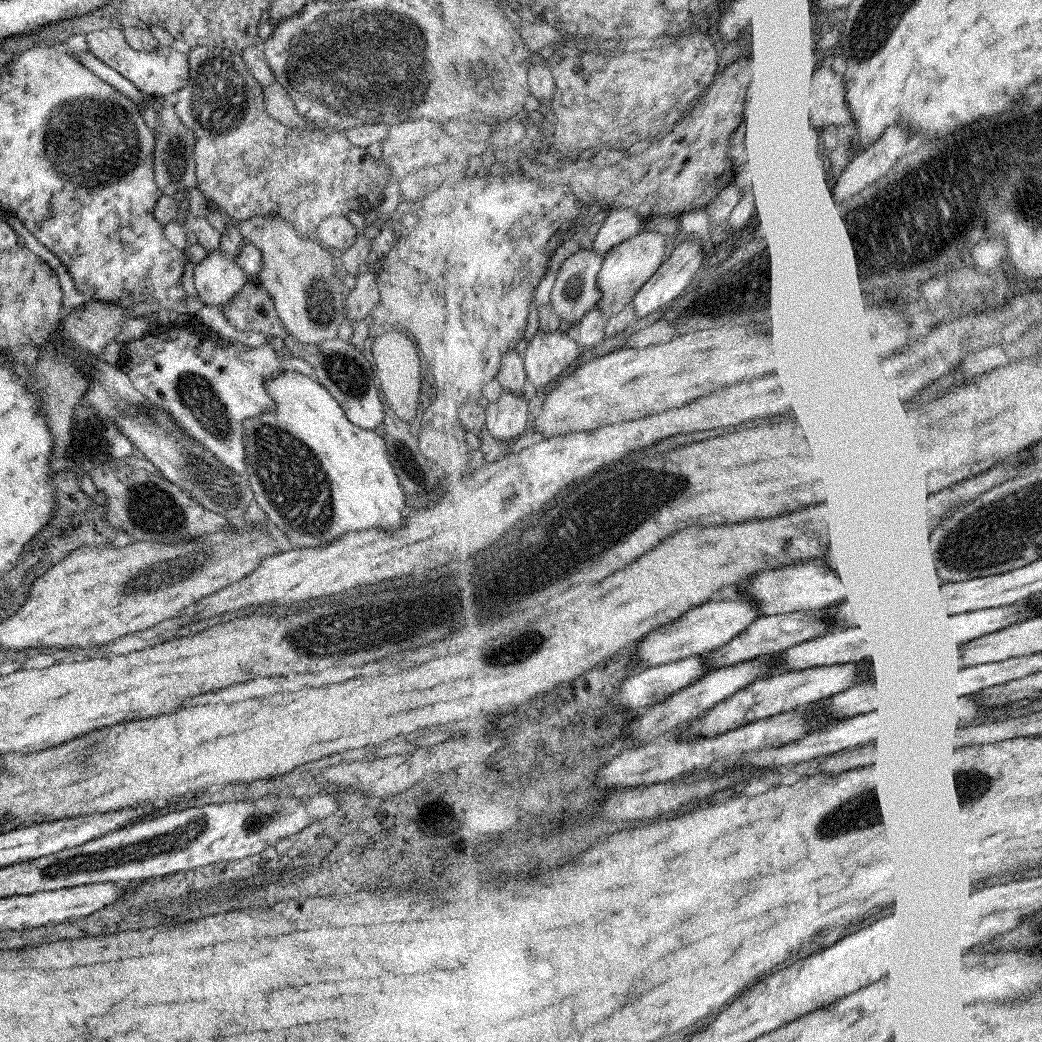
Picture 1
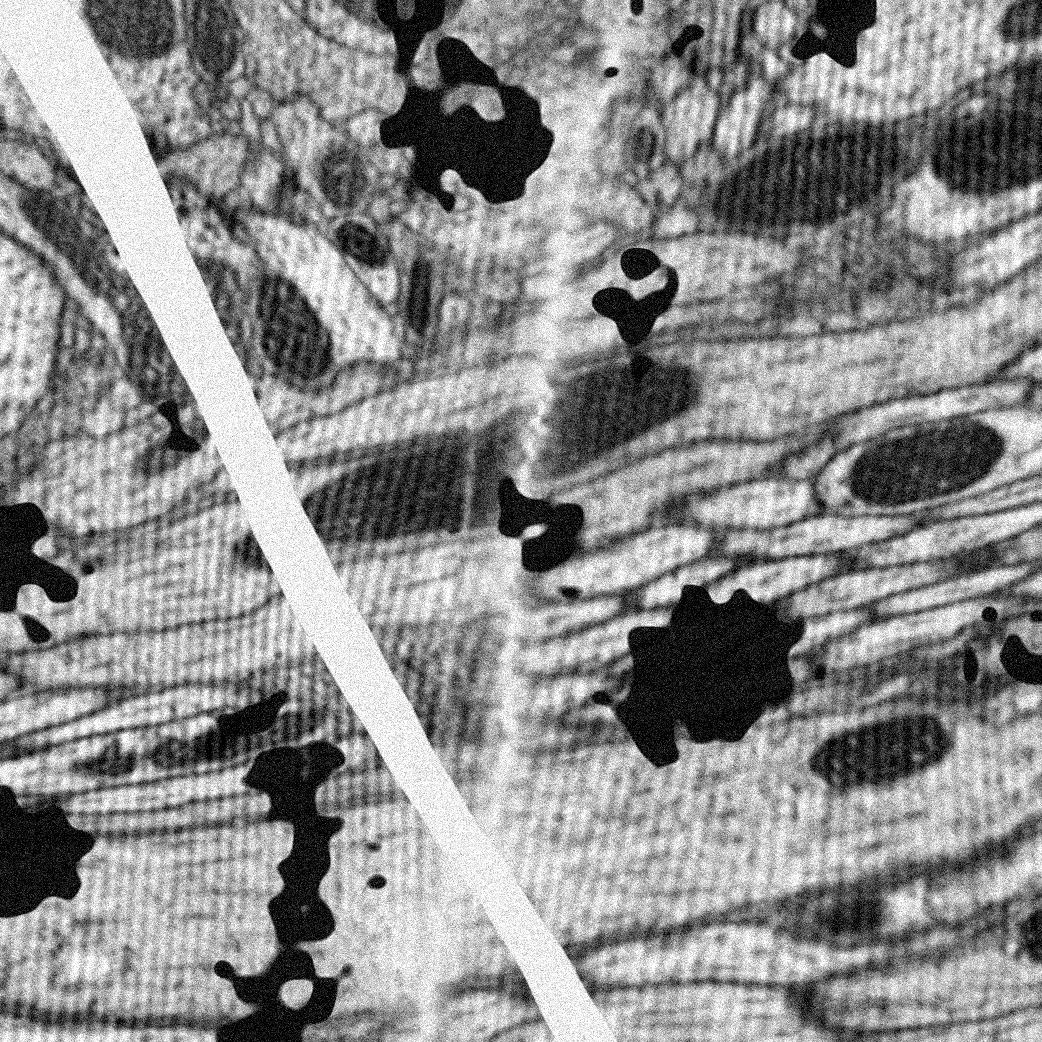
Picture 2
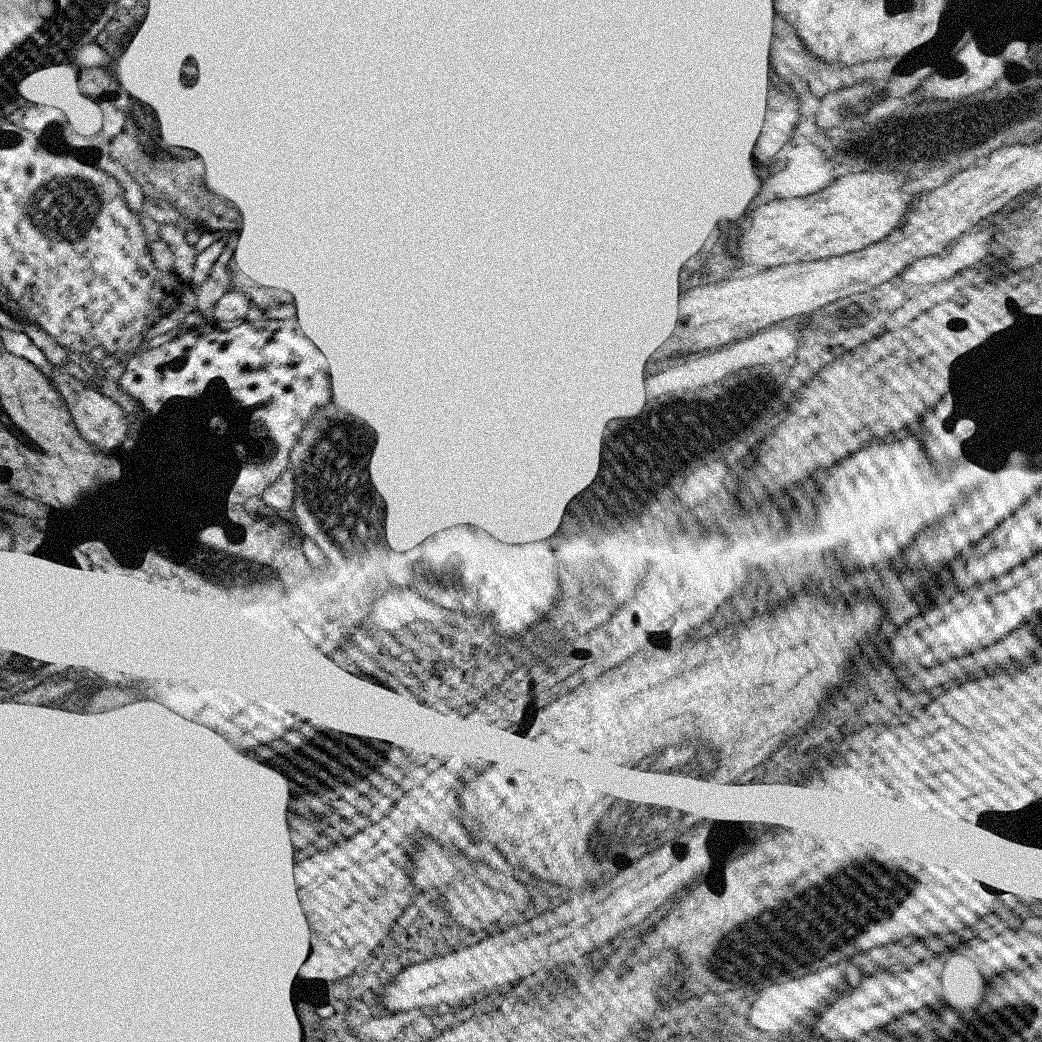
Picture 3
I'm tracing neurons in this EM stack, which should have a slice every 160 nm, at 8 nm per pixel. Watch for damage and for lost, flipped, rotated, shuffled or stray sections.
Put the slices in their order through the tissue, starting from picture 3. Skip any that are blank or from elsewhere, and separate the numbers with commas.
3, 1, 2

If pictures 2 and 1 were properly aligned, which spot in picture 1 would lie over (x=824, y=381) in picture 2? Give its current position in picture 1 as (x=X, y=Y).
(x=767, y=469)

